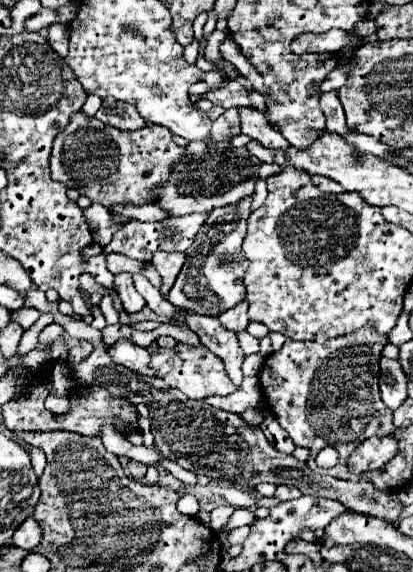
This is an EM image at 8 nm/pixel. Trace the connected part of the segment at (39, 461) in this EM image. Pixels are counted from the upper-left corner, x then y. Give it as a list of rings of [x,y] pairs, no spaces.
[[[23,445],[23,449],[31,455],[33,471],[37,476],[41,476],[47,463],[45,454],[33,445]]]

